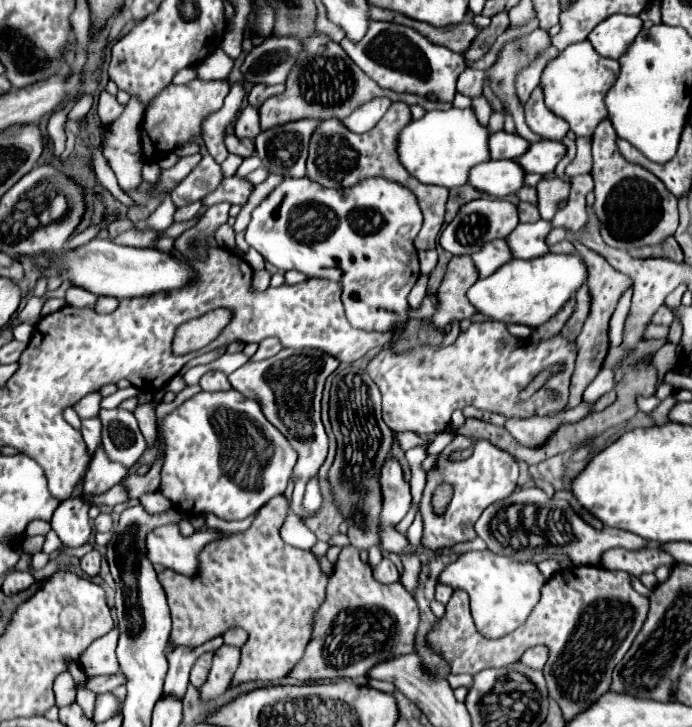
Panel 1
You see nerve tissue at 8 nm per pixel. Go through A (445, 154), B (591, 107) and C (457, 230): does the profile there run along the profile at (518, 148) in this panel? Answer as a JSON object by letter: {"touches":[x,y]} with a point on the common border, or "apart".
{"A":{"touches":[487,146]},"B":"apart","C":"apart"}

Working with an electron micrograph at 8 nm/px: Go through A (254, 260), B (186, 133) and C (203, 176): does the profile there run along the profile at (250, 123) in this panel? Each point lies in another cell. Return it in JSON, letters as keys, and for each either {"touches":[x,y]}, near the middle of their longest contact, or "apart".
{"A":"apart","B":"apart","C":"apart"}

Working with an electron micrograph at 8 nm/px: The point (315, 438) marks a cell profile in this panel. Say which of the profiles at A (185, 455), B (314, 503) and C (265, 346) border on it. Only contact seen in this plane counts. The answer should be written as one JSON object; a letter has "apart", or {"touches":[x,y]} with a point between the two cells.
{"A":{"touches":[271,425]},"B":{"touches":[304,495]},"C":{"touches":[267,357]}}

